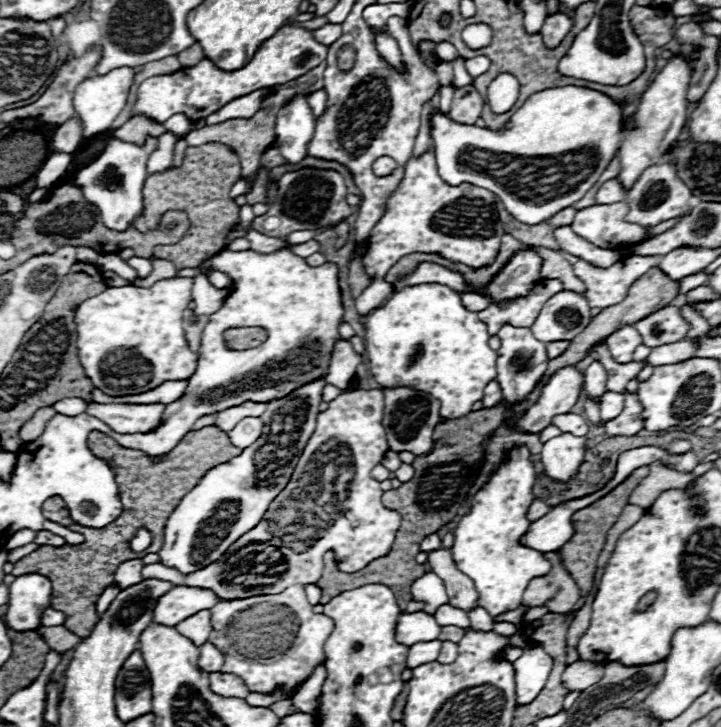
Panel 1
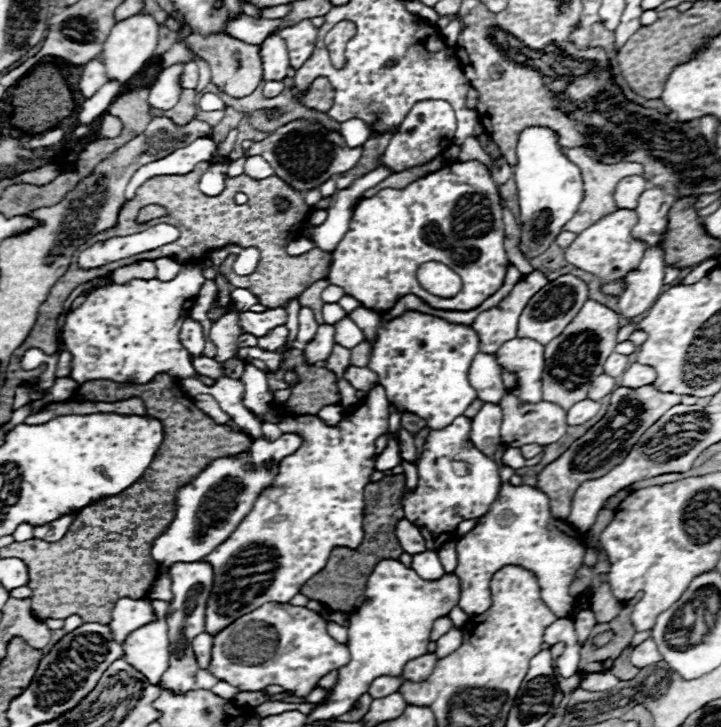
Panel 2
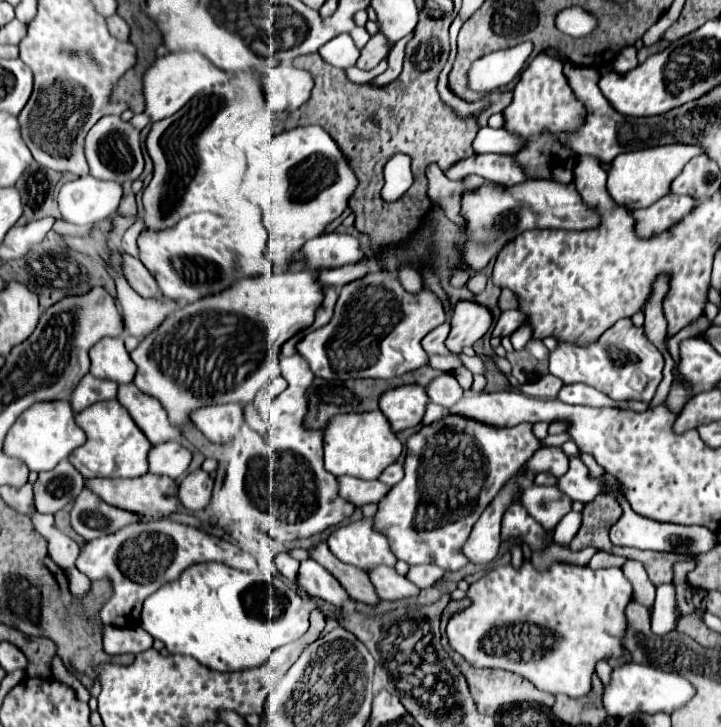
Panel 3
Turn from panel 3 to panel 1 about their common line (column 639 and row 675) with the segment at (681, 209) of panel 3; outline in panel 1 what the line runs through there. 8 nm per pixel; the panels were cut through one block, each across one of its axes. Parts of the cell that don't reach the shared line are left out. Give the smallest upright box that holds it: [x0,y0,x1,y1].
[210,672,250,698]

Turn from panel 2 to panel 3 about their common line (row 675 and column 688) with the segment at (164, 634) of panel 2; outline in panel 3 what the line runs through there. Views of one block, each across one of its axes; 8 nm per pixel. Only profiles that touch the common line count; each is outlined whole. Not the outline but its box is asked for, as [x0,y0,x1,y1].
[608,142,704,208]

